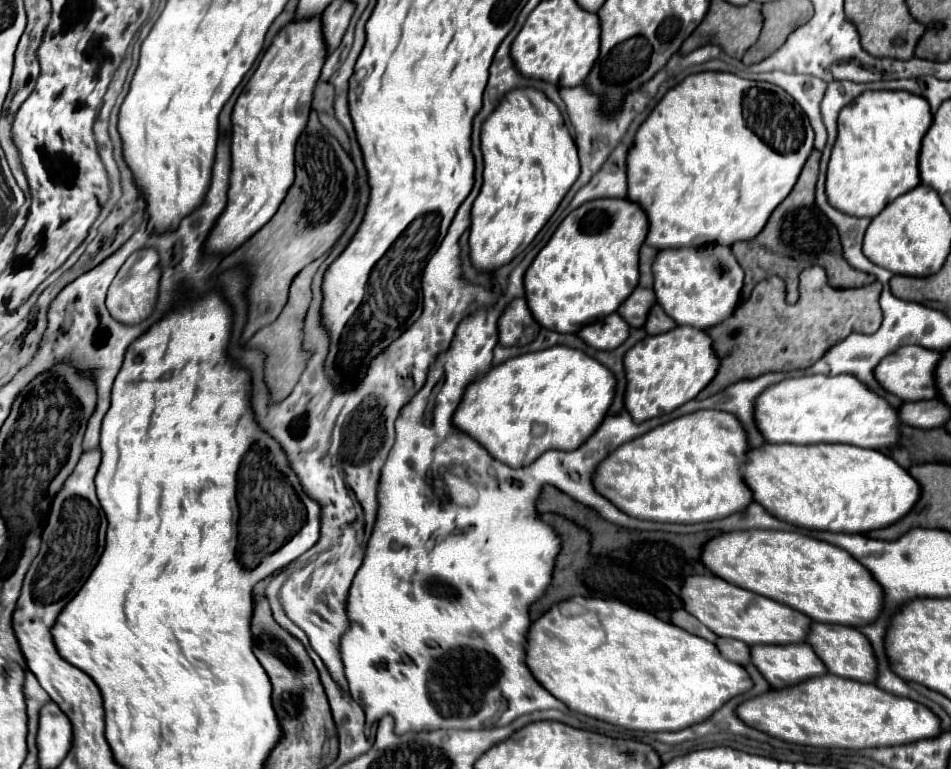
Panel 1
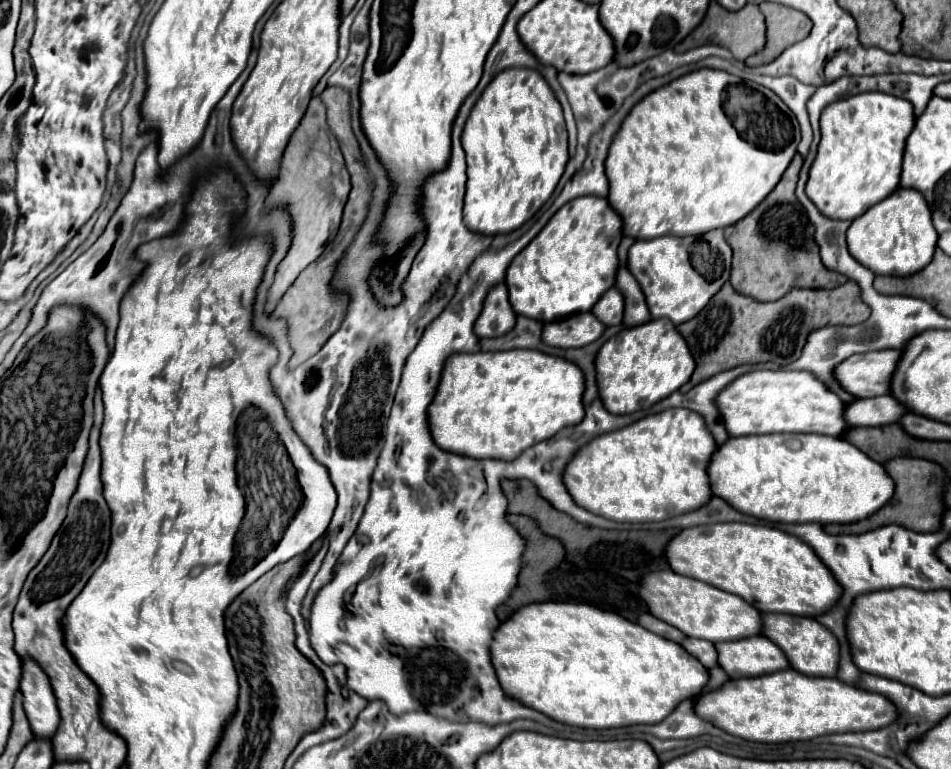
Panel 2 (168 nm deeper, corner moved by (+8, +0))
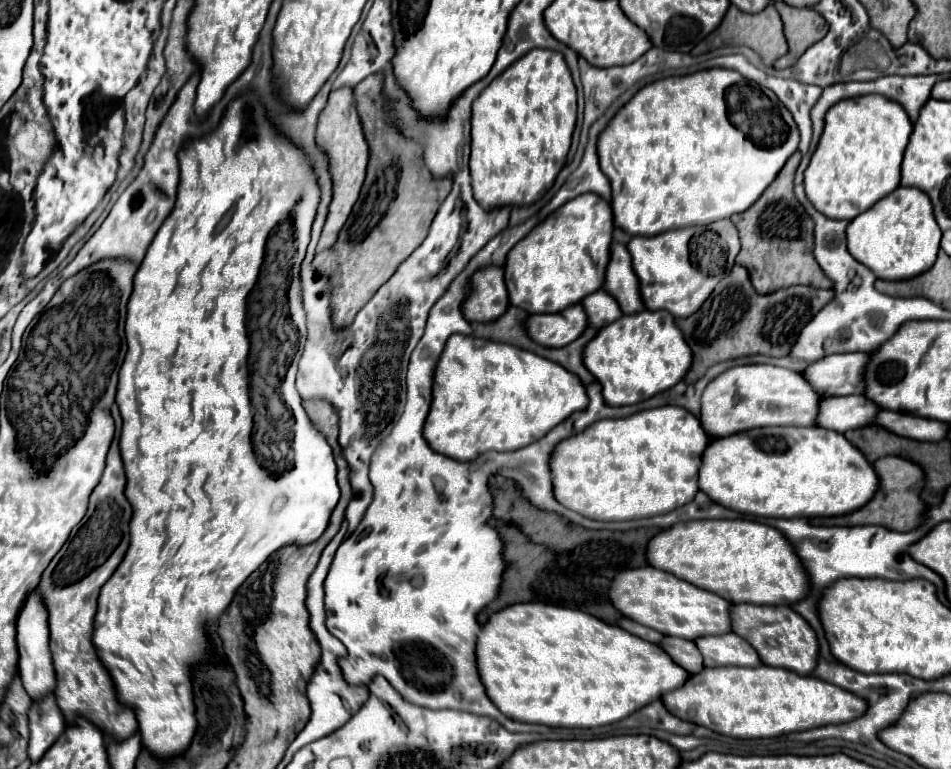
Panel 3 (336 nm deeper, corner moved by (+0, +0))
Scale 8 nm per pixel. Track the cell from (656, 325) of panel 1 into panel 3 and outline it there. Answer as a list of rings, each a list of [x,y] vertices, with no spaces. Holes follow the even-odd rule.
[[[613,242],[611,246],[611,262],[607,266],[603,290],[615,296],[623,314],[635,314],[645,310],[641,290],[639,290],[639,278],[633,272],[631,254],[623,244]]]

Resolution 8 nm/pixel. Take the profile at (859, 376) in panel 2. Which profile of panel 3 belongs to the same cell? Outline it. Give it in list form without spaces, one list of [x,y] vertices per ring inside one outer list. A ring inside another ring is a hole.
[[[833,354],[821,358],[805,370],[805,378],[817,392],[829,392],[835,396],[845,394],[865,394],[865,368],[869,364],[869,354]]]

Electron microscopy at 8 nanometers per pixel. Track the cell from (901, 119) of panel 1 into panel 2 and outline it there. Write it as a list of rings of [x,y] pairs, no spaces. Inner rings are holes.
[[[863,92],[831,102],[821,114],[821,142],[805,194],[827,218],[853,220],[865,214],[897,188],[905,140],[913,126],[913,106],[891,94]]]

